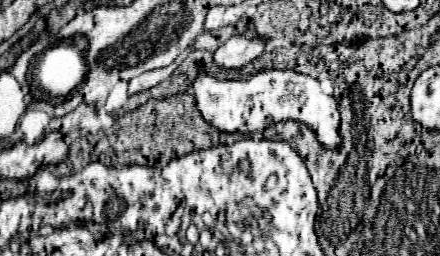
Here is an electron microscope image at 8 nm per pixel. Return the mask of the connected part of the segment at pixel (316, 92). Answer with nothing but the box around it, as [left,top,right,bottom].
[194,70,342,150]

